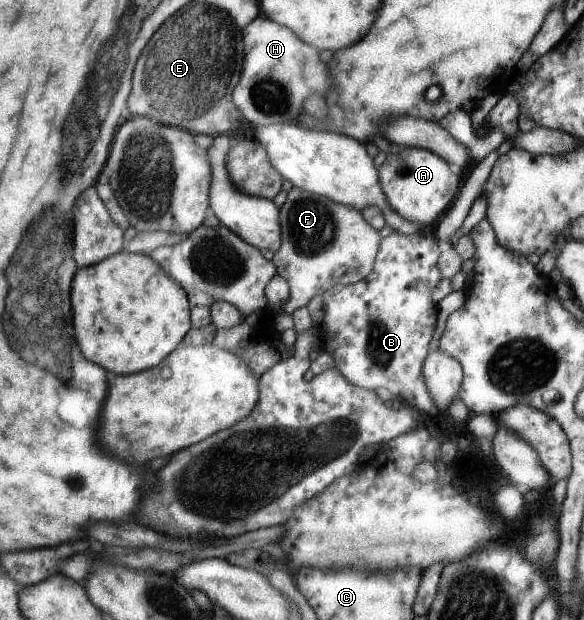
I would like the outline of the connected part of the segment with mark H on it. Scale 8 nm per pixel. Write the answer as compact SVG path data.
M257 16L244 28L242 46L246 48L232 99L243 118L252 124L296 122L308 96L317 93L324 97L333 88L326 64L318 59L320 50L269 17Z

